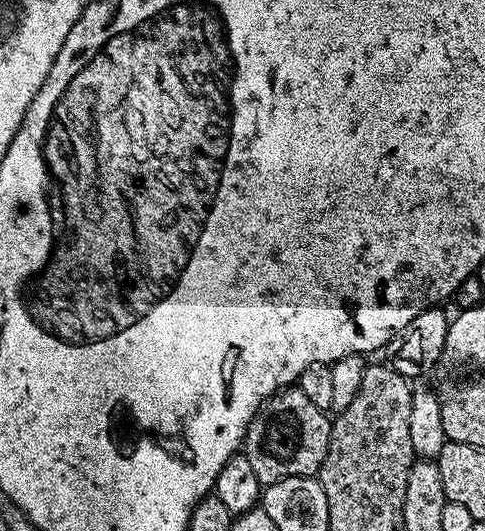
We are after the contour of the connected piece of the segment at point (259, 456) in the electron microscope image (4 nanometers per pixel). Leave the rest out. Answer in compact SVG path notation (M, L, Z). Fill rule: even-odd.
M296 385L286 387L284 391L279 391L265 400L255 413L243 440L243 454L247 461L251 461L255 477L259 477L263 485L283 481L287 477L313 477L320 472L323 457L327 457L332 428L330 416L321 411Z

